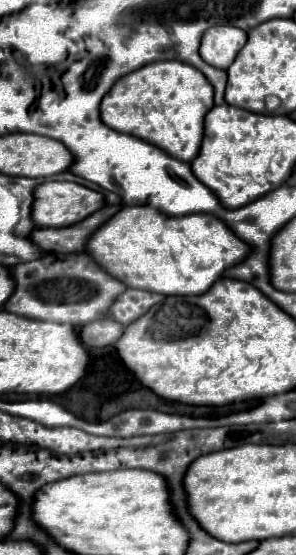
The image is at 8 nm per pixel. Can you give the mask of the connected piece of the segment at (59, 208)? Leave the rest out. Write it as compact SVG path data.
M45 181L33 191L31 219L55 221L35 223L37 227L69 227L103 205L103 195L69 181Z

